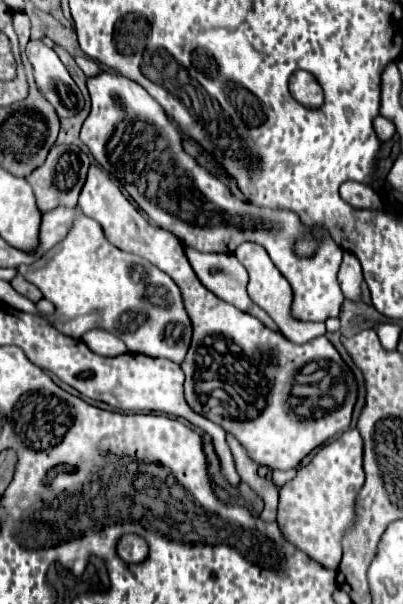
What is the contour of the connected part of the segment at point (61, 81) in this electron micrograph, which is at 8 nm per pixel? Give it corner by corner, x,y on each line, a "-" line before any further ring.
29,40
27,58
33,66
33,76
39,92
51,102
59,118
75,116
83,110
85,100
67,68
61,64
53,48
45,46
41,40

